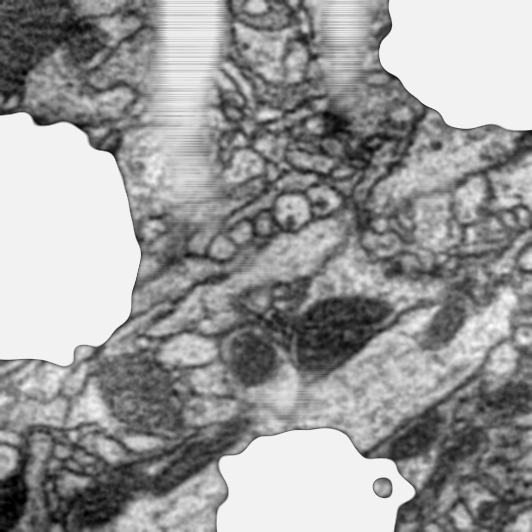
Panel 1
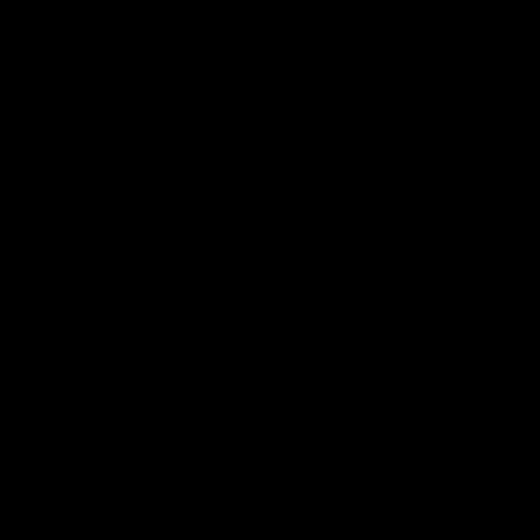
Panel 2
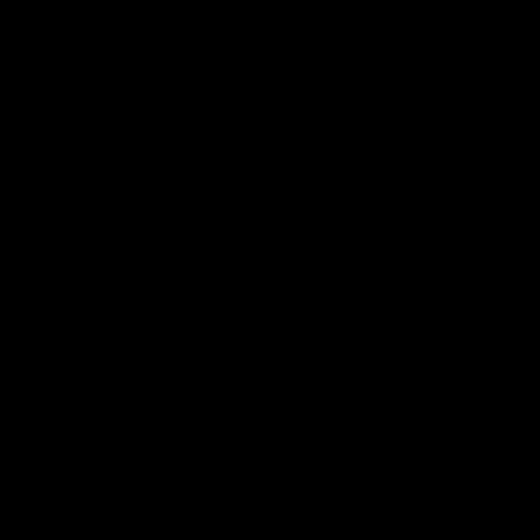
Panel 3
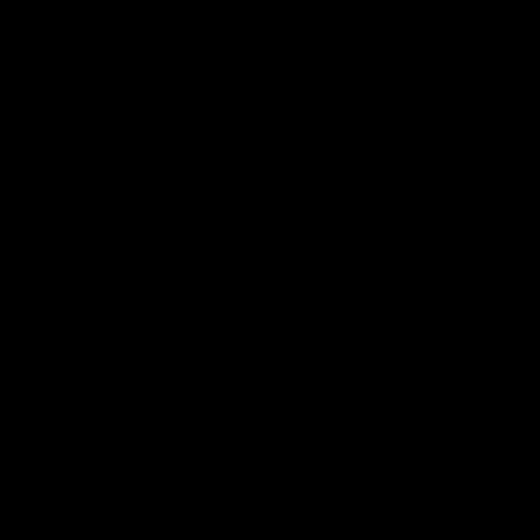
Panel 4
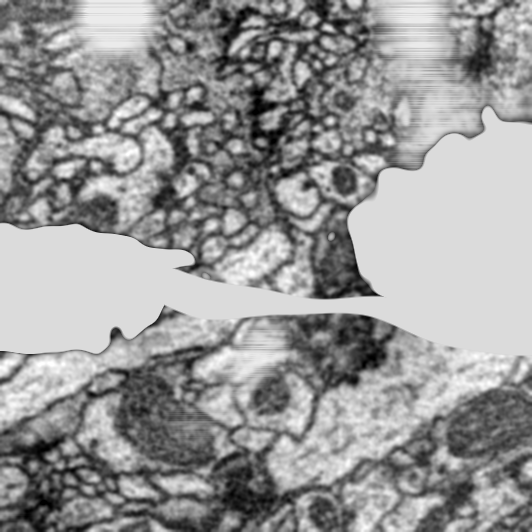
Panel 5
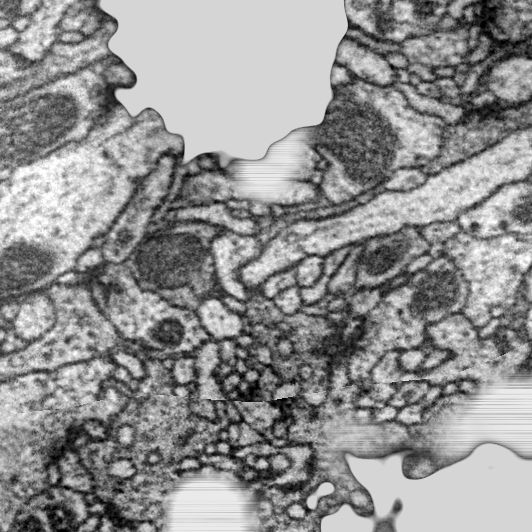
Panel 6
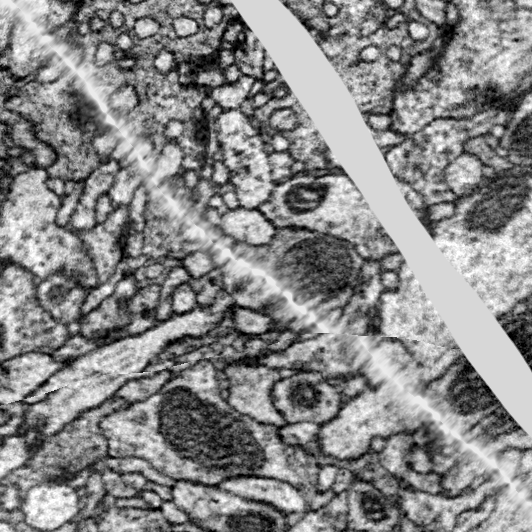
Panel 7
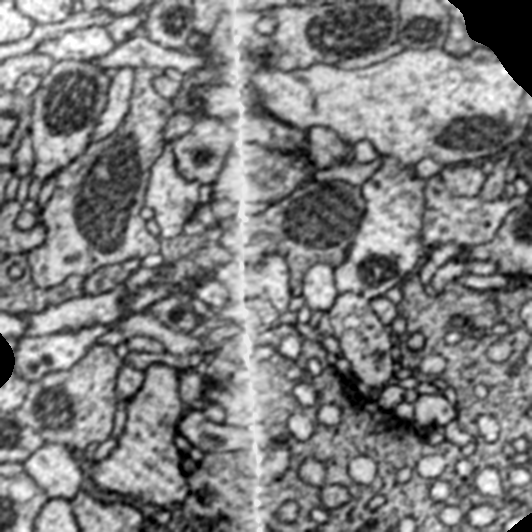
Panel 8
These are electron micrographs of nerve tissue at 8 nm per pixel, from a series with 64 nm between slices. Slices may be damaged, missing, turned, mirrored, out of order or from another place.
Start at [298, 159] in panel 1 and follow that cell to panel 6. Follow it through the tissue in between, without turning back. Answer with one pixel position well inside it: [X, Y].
[181, 372]

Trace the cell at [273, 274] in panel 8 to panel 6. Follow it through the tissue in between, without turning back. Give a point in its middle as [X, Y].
[229, 250]

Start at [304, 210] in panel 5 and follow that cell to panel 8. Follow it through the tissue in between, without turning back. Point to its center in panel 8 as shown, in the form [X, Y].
[319, 291]

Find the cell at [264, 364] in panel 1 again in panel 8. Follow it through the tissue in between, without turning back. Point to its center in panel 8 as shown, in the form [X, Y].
[198, 152]

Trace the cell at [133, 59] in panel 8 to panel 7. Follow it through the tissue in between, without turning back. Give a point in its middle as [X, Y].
[323, 523]

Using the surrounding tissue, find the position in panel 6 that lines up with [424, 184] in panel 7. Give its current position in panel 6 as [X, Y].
[78, 311]

